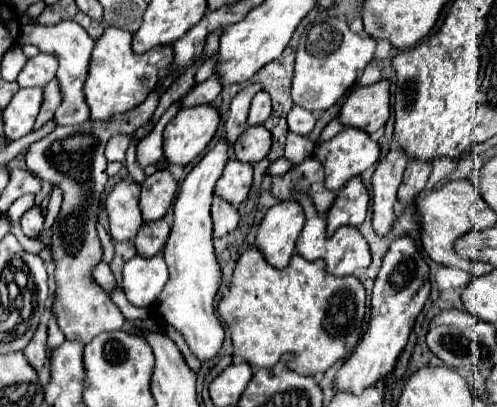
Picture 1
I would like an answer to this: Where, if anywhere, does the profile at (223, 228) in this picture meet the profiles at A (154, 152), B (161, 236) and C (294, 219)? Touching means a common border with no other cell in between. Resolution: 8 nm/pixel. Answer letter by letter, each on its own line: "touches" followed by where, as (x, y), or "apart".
A: apart
B: apart
C: apart

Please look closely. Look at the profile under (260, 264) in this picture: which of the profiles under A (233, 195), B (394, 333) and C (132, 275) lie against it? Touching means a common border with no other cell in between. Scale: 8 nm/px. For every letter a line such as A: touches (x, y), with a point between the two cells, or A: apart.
A: apart
B: touches (358, 343)
C: apart

